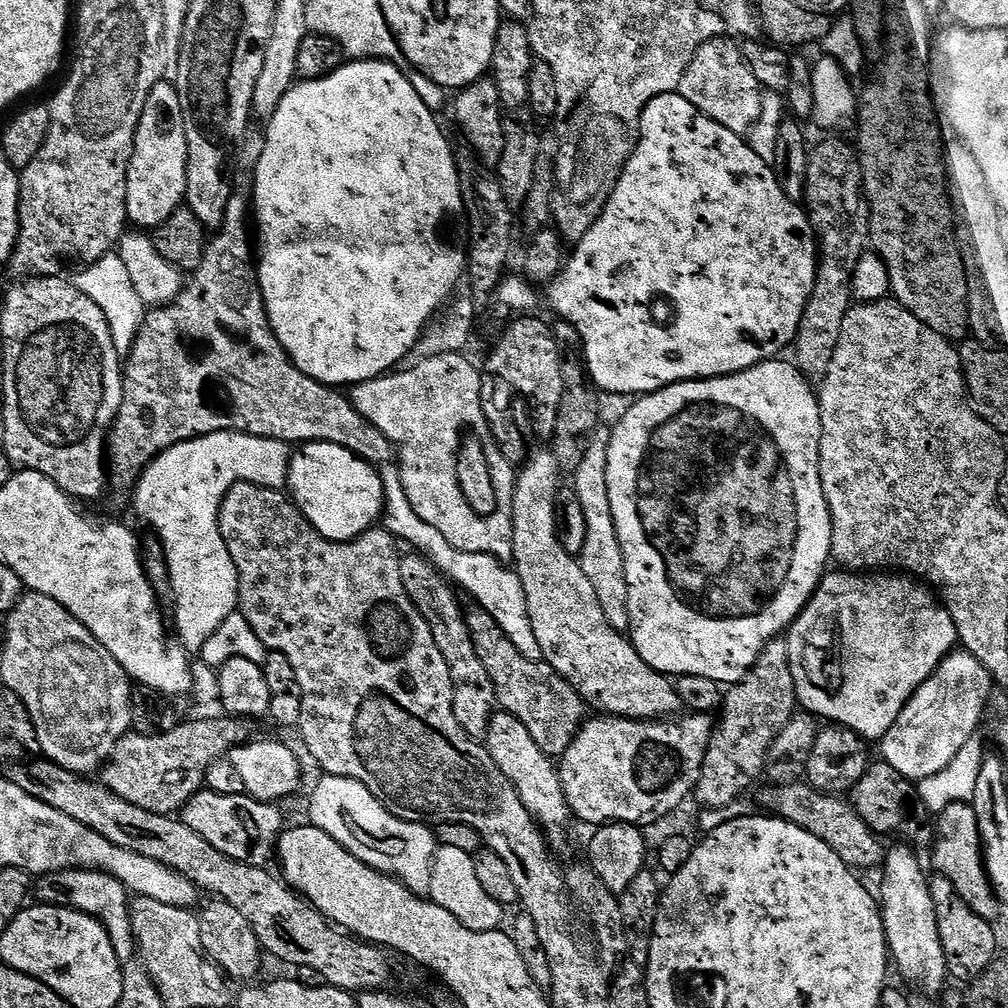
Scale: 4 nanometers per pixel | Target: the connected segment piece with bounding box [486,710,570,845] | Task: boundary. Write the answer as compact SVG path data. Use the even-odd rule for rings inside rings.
M497 710L492 715L486 747L498 770L502 770L502 774L506 774L514 790L518 790L518 798L522 798L526 810L530 810L536 823L546 833L547 839L553 845L562 843L564 827L567 826L568 820L570 821L570 809L560 781L557 761L538 747L538 742L530 738L530 730L526 730L526 726L518 722L518 718L503 710Z

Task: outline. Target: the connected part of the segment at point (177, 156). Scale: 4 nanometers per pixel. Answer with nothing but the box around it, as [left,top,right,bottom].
[128,82,188,229]

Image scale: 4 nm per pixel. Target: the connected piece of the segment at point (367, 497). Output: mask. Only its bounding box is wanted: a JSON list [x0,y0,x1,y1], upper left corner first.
[288,442,384,540]

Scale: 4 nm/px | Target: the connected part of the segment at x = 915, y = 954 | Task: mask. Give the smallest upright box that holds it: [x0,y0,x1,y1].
[878,849,950,998]

